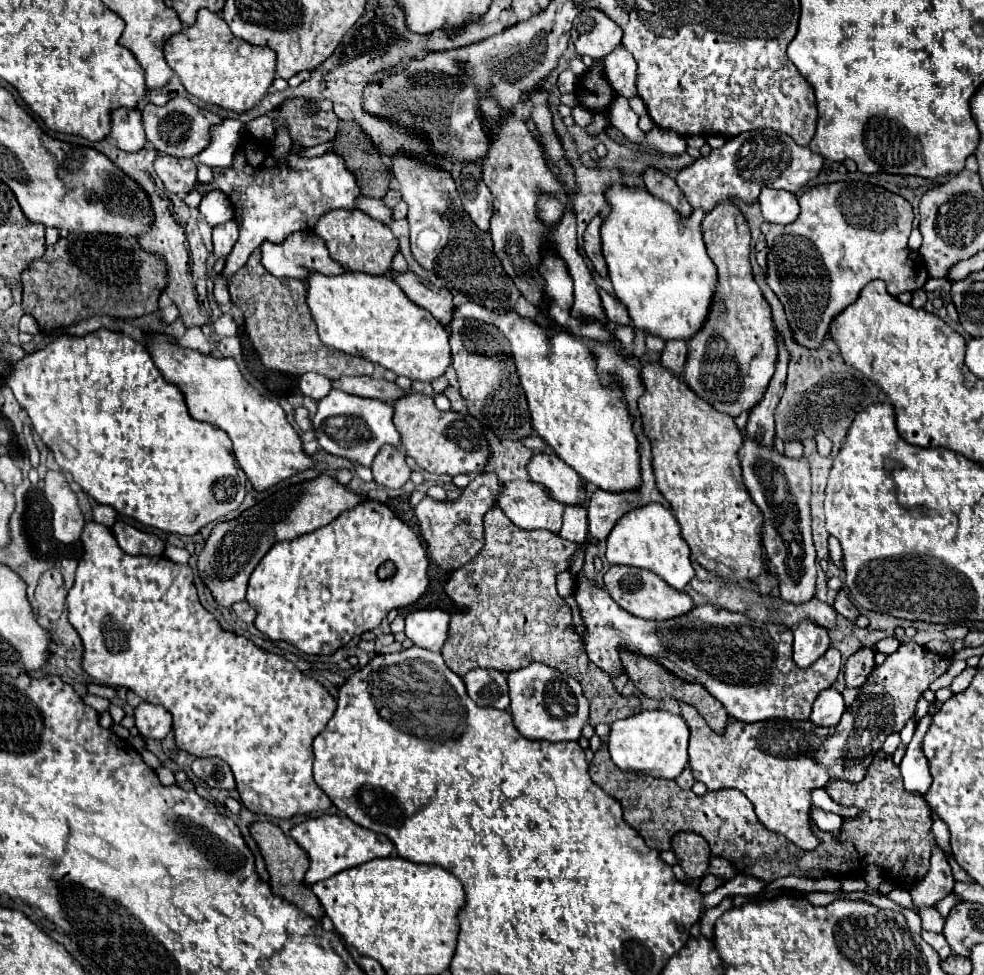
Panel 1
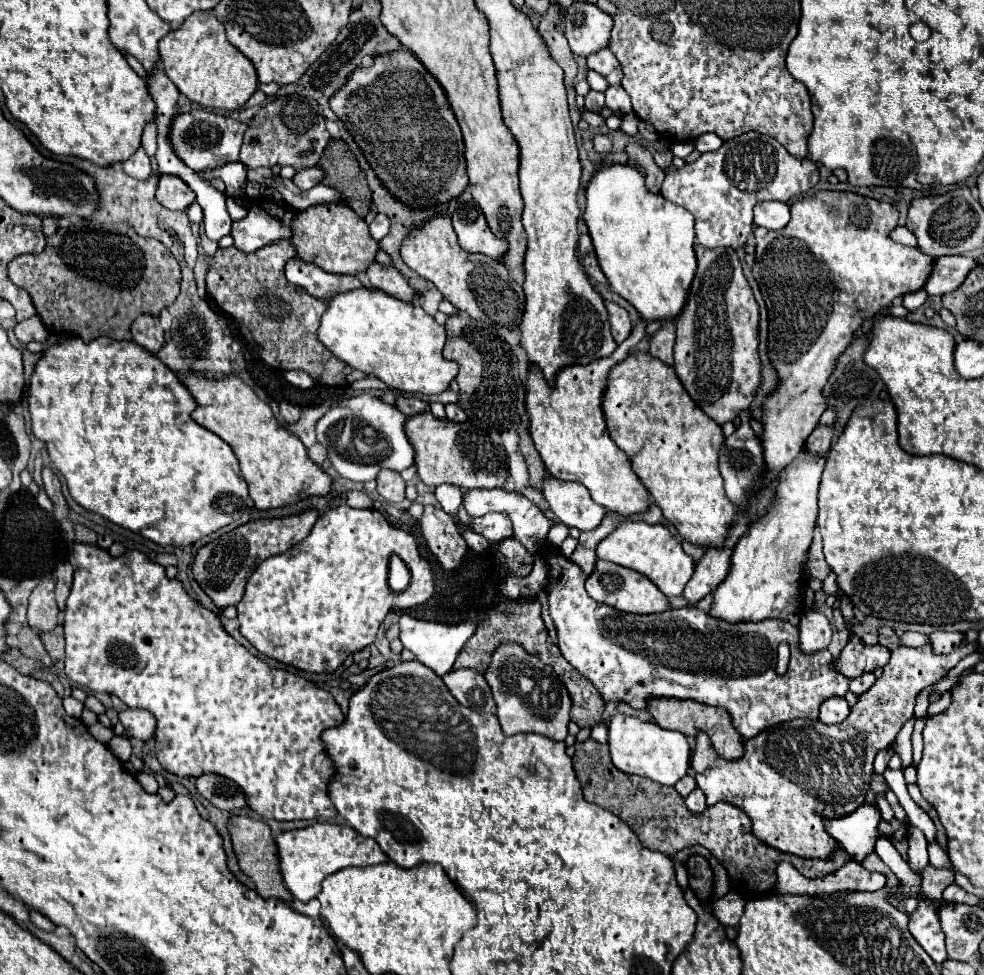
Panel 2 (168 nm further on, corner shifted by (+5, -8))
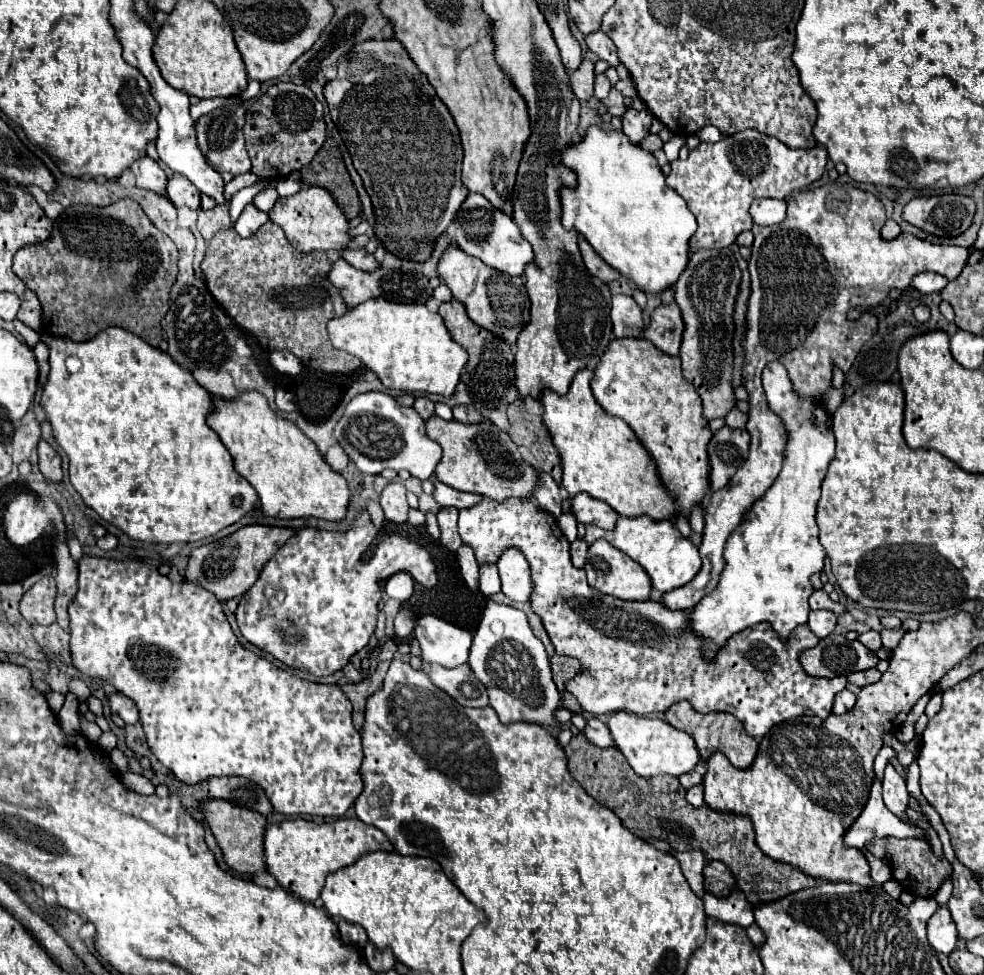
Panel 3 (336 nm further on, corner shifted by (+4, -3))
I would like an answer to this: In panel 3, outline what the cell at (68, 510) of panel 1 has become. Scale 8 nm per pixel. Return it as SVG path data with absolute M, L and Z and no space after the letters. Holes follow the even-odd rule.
M38 443L38 467L42 475L52 483L62 483L62 469L60 469L60 455L46 443Z

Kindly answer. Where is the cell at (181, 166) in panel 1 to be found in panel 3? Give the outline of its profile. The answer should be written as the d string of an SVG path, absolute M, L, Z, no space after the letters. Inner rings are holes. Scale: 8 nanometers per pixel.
M174 173L168 179L166 197L176 207L190 207L190 209L198 209L200 207L200 193L198 193L198 189L184 175L178 175L178 173Z

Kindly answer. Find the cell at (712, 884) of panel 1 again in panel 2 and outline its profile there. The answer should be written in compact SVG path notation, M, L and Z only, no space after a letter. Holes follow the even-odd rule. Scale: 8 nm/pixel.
M711 856L709 862L711 862L713 872L715 872L715 892L713 892L713 894L715 894L715 898L721 898L721 896L725 896L725 892L731 890L731 886L729 886L729 876L727 876L723 864L721 864L717 858Z

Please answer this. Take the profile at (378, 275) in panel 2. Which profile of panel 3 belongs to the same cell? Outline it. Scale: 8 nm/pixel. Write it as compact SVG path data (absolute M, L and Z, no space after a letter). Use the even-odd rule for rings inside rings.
M344 249L340 253L352 267L360 269L360 271L376 271L380 267L380 263L376 261L374 255L366 253L364 249Z

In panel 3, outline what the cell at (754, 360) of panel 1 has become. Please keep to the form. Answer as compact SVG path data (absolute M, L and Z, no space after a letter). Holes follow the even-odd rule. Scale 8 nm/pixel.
M698 249L690 255L690 263L678 283L674 285L674 299L682 311L684 319L684 337L680 347L680 359L682 359L682 373L684 377L696 387L706 419L726 417L736 407L734 387L732 387L732 371L734 371L734 307L736 297L740 291L740 279L742 271L738 267L738 261L732 253L732 249Z

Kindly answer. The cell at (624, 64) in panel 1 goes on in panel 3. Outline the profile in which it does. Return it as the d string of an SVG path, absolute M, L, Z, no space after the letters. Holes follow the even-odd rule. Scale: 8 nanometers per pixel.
M596 31L592 35L586 35L586 45L598 59L606 61L610 67L618 67L620 61L616 55L616 47L604 31Z

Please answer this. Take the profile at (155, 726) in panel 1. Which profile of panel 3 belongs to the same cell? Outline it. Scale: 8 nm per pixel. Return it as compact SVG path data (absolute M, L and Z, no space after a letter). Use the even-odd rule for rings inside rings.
M114 693L114 695L108 697L108 701L110 701L110 709L112 709L112 713L120 715L120 717L124 719L126 725L136 725L136 723L140 721L140 715L138 715L138 709L136 709L134 701L128 699L126 695L122 695L122 693Z

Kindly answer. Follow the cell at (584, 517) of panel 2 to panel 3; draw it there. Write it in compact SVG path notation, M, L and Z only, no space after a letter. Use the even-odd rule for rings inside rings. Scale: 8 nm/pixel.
M578 493L570 499L570 511L584 525L596 525L602 529L614 529L618 513L604 501L594 499L586 493Z

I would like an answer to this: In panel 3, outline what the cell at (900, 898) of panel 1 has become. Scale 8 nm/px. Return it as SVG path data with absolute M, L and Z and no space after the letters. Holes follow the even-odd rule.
M940 905L936 909L936 913L930 917L928 927L926 927L926 937L936 953L948 955L956 947L956 943L958 943L956 925L954 925L946 905Z

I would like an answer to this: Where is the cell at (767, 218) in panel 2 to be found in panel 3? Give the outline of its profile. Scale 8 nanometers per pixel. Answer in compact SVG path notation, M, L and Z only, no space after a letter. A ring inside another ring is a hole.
M756 199L750 205L750 215L756 225L776 225L786 217L786 201L778 199Z

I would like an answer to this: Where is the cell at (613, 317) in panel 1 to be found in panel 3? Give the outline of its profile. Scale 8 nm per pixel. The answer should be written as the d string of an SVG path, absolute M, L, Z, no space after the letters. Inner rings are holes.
M614 295L612 297L612 325L616 337L636 337L642 329L642 311L634 303L632 297L626 295Z

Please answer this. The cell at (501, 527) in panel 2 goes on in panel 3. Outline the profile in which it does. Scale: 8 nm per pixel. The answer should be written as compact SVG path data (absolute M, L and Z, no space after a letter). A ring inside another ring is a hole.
M484 499L478 505L460 511L458 529L462 541L474 549L478 563L496 563L502 549L512 545L526 555L532 569L532 579L536 583L536 589L532 593L532 609L542 617L544 627L556 647L556 653L576 657L580 661L580 673L566 683L566 689L578 699L582 709L592 715L614 711L628 711L636 715L664 713L672 703L686 699L700 713L732 713L736 719L742 721L750 737L760 739L768 733L772 725L780 721L788 721L800 715L826 719L832 713L834 695L846 689L846 677L818 679L806 675L806 671L802 669L802 651L820 643L820 639L806 625L796 627L788 643L784 645L772 625L764 621L732 635L726 645L716 651L712 661L704 659L704 639L690 629L690 609L670 611L656 601L622 601L592 589L586 581L584 569L574 567L570 559L570 543L560 531L556 519L546 511L540 511L536 501L532 499L506 499L502 503L494 499Z

